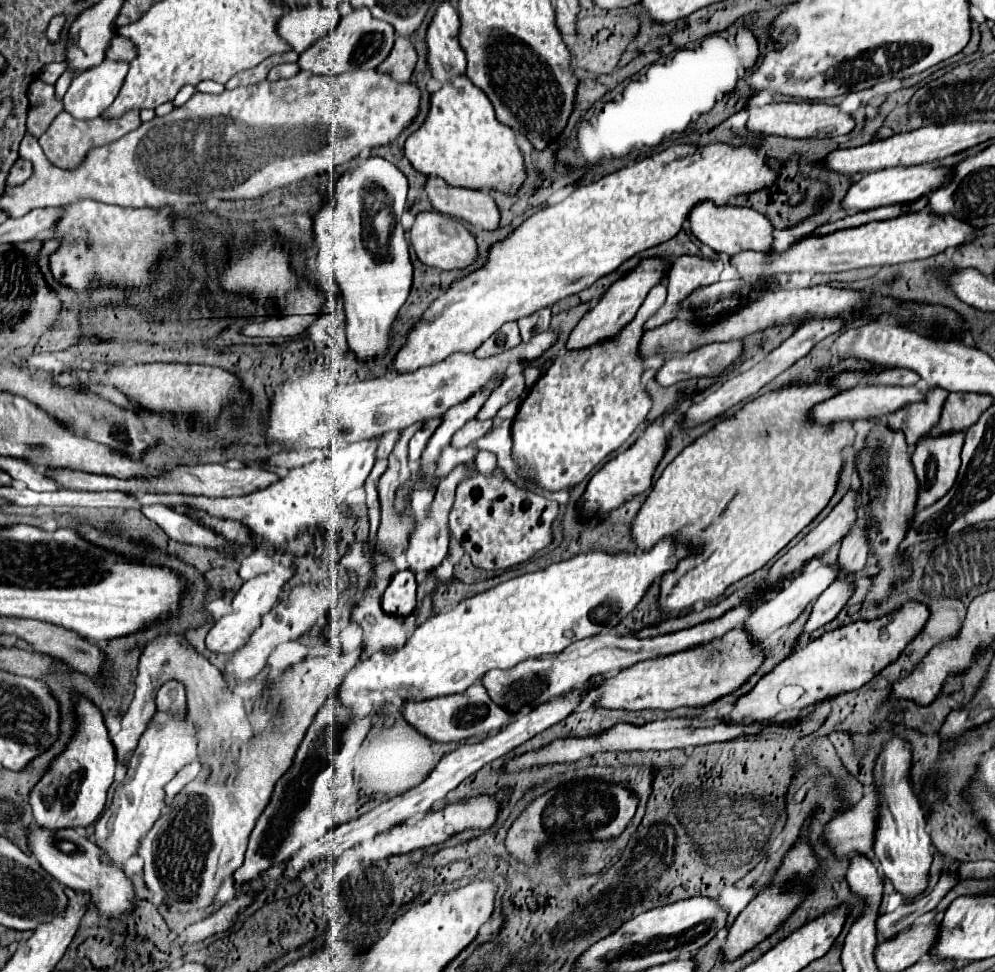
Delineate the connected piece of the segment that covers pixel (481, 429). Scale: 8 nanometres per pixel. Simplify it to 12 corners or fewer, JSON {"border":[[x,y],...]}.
{"border":[[470,419],[454,433],[452,447],[474,445],[492,429],[492,419]]}

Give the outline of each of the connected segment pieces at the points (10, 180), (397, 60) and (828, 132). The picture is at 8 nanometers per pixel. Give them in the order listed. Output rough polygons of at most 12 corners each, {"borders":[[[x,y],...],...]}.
{"borders":[[[19,158],[14,163],[6,186],[22,185],[30,178],[32,164]],[[396,37],[378,67],[396,81],[408,81],[418,55],[408,37]],[[826,103],[748,109],[748,129],[782,137],[838,137],[854,117]]]}

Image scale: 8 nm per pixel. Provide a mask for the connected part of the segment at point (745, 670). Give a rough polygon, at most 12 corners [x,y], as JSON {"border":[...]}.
{"border":[[740,625],[602,679],[596,705],[704,707],[766,661]]}

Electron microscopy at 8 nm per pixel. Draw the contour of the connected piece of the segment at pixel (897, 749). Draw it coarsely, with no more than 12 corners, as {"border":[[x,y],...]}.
{"border":[[910,743],[876,761],[882,789],[874,851],[904,901],[932,867],[926,819],[910,785]]}

